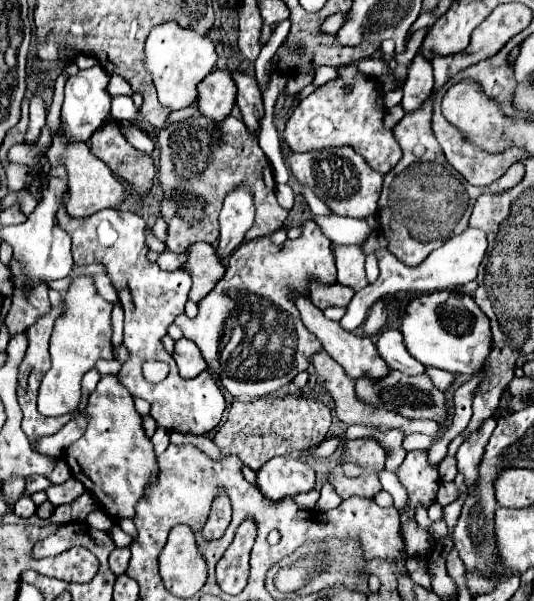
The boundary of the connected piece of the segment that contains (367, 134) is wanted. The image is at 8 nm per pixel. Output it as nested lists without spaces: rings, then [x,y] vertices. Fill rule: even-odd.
[[[357,65],[337,67],[337,79],[327,81],[317,87],[309,97],[305,97],[291,117],[287,119],[285,141],[295,153],[305,153],[313,149],[349,145],[379,173],[389,173],[401,159],[401,147],[393,137],[393,131],[385,127],[385,105],[383,93],[377,79],[361,73]],[[347,87],[347,93],[345,93]]]

